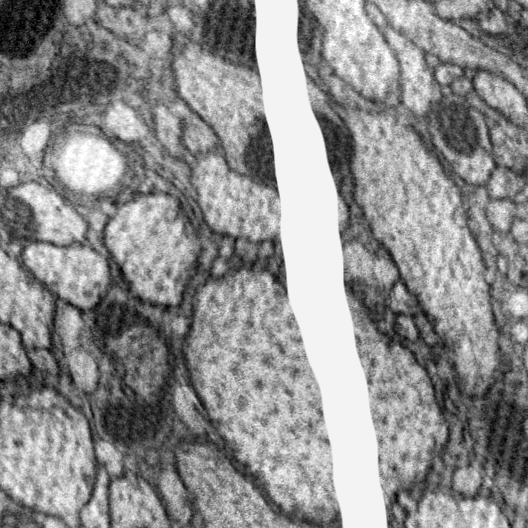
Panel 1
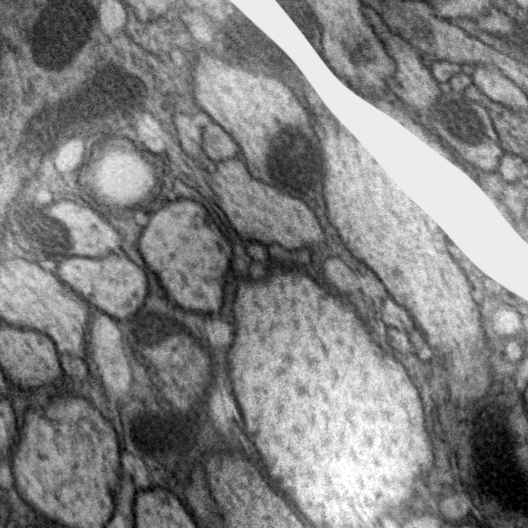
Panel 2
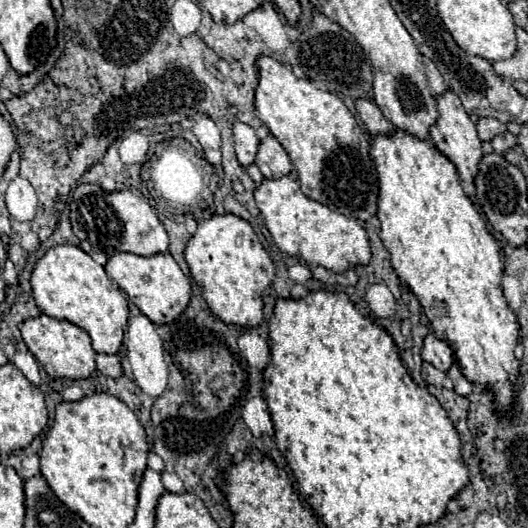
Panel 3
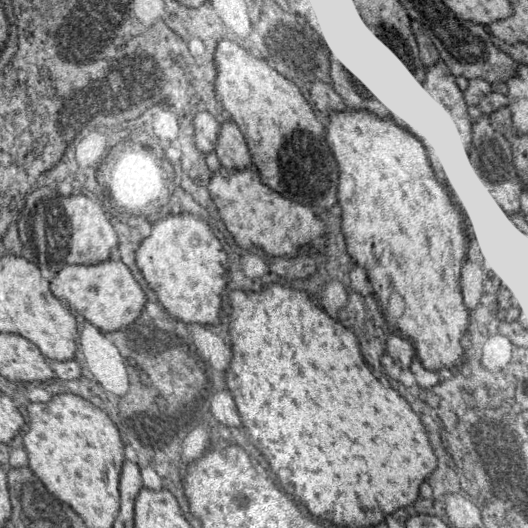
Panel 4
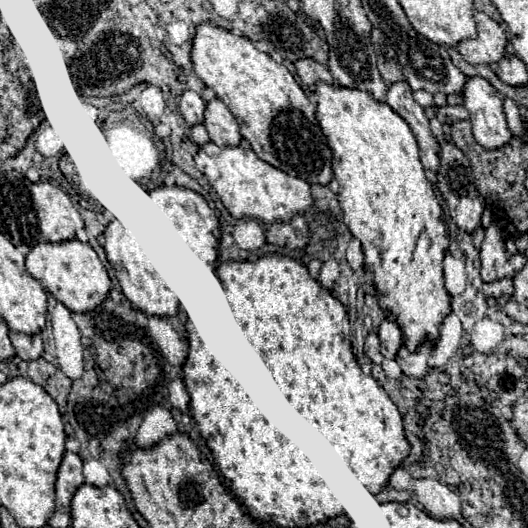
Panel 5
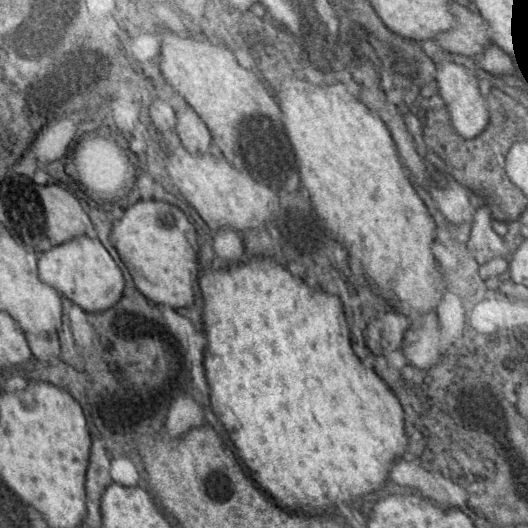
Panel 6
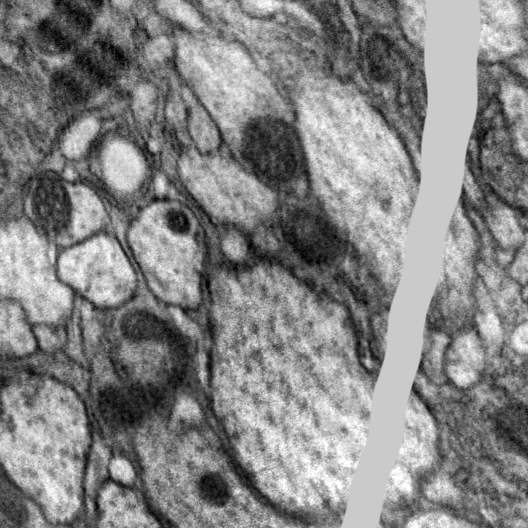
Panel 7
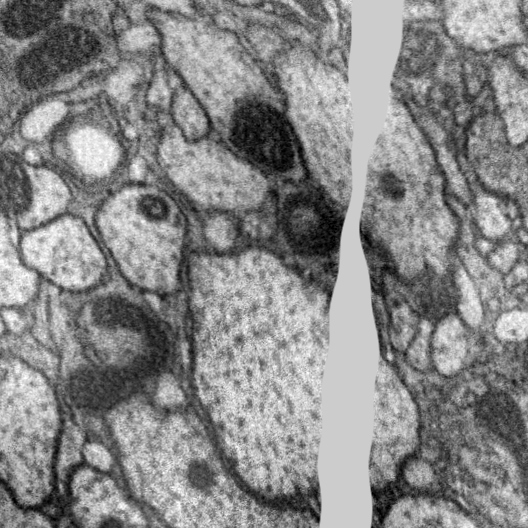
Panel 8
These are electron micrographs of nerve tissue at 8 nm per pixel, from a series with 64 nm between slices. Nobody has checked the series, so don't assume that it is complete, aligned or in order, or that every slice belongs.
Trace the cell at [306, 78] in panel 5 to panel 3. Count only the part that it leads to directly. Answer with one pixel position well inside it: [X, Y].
[374, 122]

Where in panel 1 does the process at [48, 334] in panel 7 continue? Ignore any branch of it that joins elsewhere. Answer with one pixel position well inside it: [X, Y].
[44, 361]

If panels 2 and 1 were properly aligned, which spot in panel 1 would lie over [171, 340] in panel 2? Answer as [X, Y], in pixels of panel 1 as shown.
[131, 329]

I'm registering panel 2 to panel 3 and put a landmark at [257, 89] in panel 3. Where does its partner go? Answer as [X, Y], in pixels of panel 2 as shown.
[189, 78]

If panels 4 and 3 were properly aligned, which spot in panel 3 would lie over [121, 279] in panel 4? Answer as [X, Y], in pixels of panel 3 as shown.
[169, 269]

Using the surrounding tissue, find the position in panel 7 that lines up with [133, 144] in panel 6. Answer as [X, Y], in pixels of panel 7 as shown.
[150, 144]

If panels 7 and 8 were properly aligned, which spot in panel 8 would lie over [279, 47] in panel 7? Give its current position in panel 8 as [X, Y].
[267, 36]

